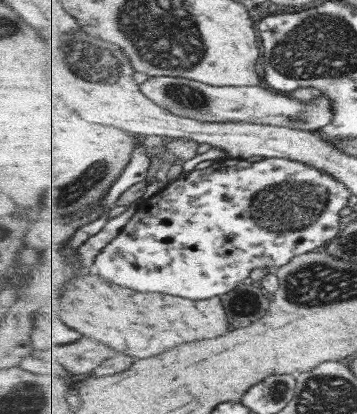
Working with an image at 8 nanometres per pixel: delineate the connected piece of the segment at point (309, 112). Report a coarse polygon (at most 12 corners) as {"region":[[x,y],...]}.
{"region":[[148,78],[164,110],[201,122],[311,131],[334,117],[324,95],[304,104],[267,86]]}

